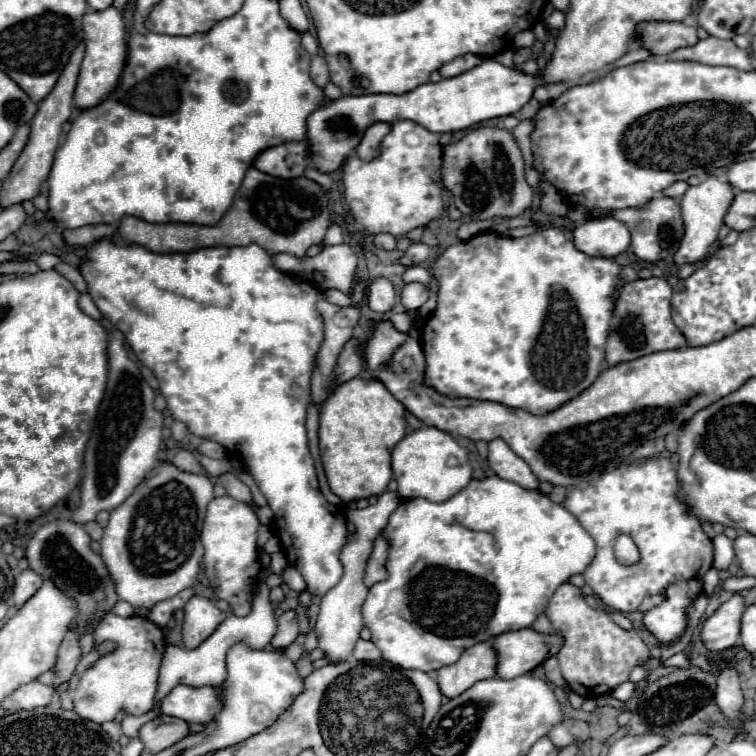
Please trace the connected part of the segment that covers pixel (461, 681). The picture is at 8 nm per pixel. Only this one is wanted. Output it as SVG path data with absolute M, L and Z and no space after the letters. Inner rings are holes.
M478 643L462 653L462 657L438 671L438 685L446 697L458 697L476 681L496 677L498 657L490 643Z

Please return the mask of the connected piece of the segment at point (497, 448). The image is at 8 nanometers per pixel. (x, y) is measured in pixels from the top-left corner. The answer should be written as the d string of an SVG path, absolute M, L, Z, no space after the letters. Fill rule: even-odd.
M502 439L490 441L488 449L490 449L488 465L498 477L514 481L526 489L538 489L540 483L538 483L536 475L530 471L528 463L522 457L514 455L514 451Z

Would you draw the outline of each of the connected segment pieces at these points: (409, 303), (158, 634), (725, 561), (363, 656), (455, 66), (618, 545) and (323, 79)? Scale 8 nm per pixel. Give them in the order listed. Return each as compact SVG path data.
M408 283L402 289L402 305L410 311L410 309L420 309L426 301L428 301L430 291L422 285L422 283Z
M114 613L106 615L102 619L102 623L96 627L94 631L94 645L102 645L102 643L114 643L116 649L110 653L100 655L80 677L80 683L76 687L76 697L74 697L74 711L78 715L82 715L82 719L90 719L94 723L104 723L104 721L112 721L120 711L124 711L126 715L144 715L152 709L154 703L154 695L156 695L156 685L158 685L158 669L160 669L160 661L164 655L164 647L166 647L166 637L164 631L152 623L148 617L140 617L140 615L132 615L132 617L118 617Z
M716 535L712 539L712 543L714 543L714 567L716 569L728 569L728 565L734 559L732 541L726 535Z
M358 639L358 643L356 643L356 649L354 649L354 657L358 659L358 661L364 661L364 663L368 663L368 661L380 661L380 651L378 651L378 647L372 643L372 641L364 641L364 639Z
M462 55L462 57L458 57L458 59L454 59L454 61L446 63L446 65L442 65L440 67L440 75L442 77L456 77L456 75L460 75L460 73L476 67L478 63L482 63L482 57L478 57L478 55Z
M618 535L616 543L614 543L614 555L618 559L618 563L622 565L636 565L640 563L640 551L634 545L634 541L628 535Z
M314 55L312 63L310 63L310 77L318 87L324 87L330 81L330 73L328 73L328 65L324 61L322 55Z

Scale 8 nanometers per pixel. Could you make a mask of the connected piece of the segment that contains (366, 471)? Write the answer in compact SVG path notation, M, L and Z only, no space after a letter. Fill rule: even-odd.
M354 377L338 385L320 407L320 457L328 485L344 503L386 491L392 469L390 453L406 435L406 409L380 381Z

